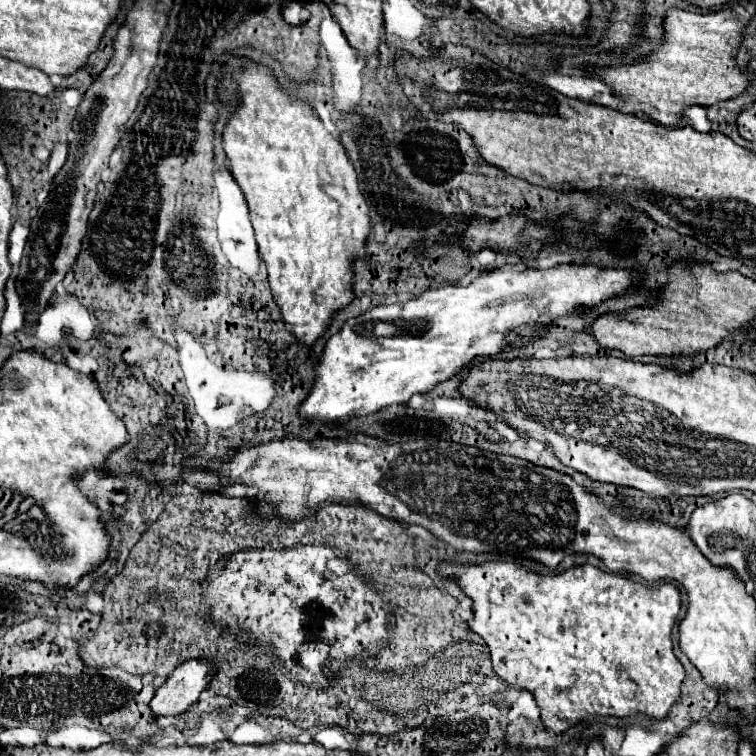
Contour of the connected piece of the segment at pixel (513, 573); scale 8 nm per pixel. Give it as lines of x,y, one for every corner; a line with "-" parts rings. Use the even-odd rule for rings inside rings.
440,561
436,567
436,573
442,579
448,579
448,577
456,579
460,585
460,591
472,599
474,617
468,621
468,627
474,633
478,633
486,641
486,645
490,647
490,657
492,657
492,665
494,665
496,675
500,679
504,679
506,683
510,683
518,689
526,689
534,695
534,699
540,707
540,719
548,731
564,733
568,727
572,727
574,723
578,723
584,717
648,715
654,719
664,719
666,713
670,711
670,707
678,701
680,685
684,681
684,669
672,651
672,637
670,637
672,627
674,627
678,613
680,613
680,591
672,583
660,583
660,585
650,587
650,585
642,585
630,577
602,571
594,565
576,565
576,567
570,567
562,573
538,575
538,573
518,565
518,563
506,563
506,561
488,561
488,563
480,563
480,565
452,565
448,561

